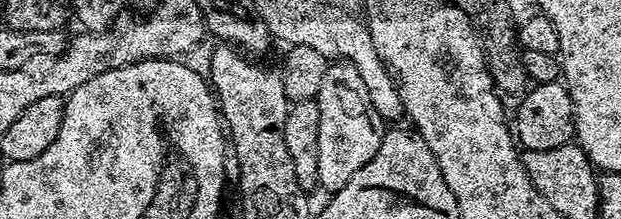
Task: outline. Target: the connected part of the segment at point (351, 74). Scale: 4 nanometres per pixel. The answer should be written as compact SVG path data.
M334 60L324 72L324 80L320 83L320 92L316 99L320 108L320 157L318 185L326 192L344 188L376 152L380 152L382 137L388 129L387 123L372 108L372 96L368 96L368 88L364 88L364 80L360 80L360 72L350 62Z

